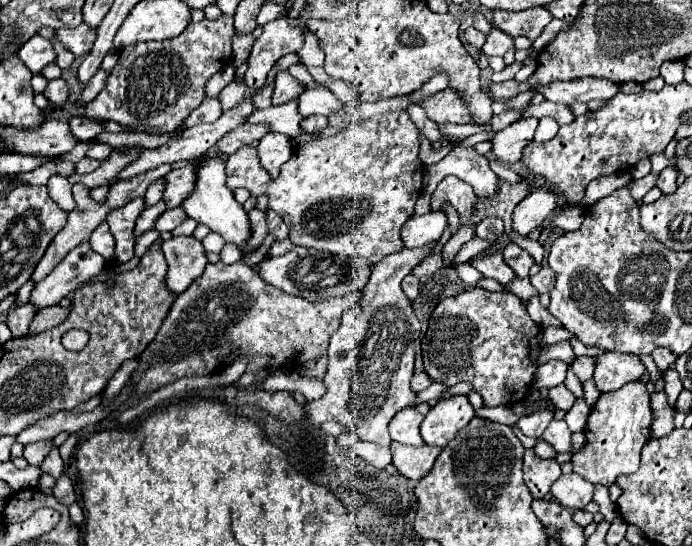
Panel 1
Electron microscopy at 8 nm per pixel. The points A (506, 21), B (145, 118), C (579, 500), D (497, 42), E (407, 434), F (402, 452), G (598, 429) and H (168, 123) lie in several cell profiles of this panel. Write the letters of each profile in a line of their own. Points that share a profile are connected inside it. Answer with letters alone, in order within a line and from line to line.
A
B H
C
D
E
F
G

